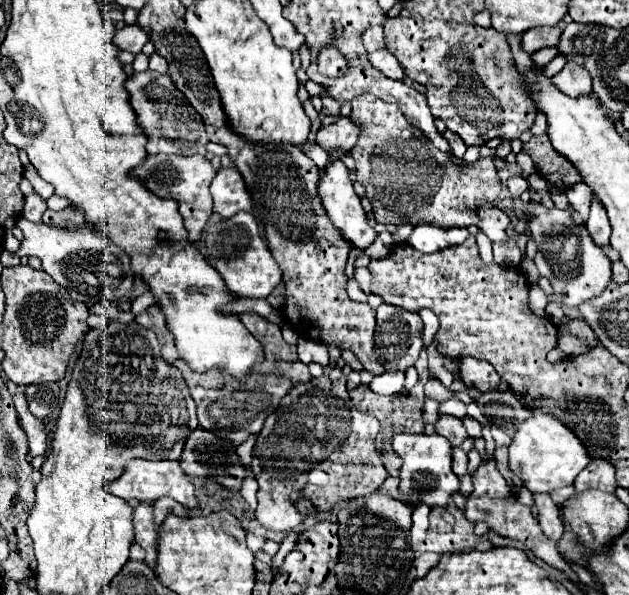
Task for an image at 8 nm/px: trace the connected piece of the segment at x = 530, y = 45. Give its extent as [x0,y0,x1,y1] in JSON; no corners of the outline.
[520,26,562,54]

